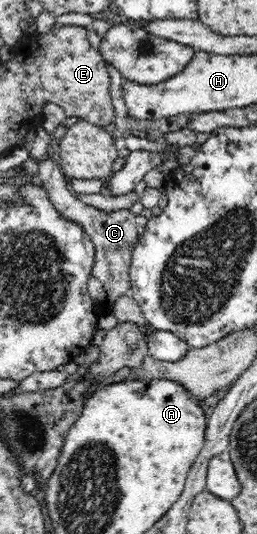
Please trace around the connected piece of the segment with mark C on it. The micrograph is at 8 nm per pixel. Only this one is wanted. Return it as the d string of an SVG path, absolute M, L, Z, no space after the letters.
M55 157L39 162L39 176L42 181L41 186L47 191L47 196L57 213L67 221L81 225L87 237L91 239L96 251L95 262L88 280L88 292L99 314L111 314L115 300L131 290L132 252L140 235L137 232L137 209L99 210L85 204L67 189L68 177L61 172Z

